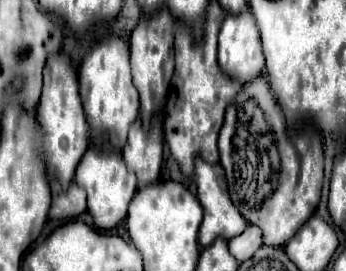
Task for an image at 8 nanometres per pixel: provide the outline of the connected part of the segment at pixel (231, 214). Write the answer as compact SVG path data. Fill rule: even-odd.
M201 158L195 162L195 182L197 182L197 198L203 206L203 222L199 228L199 244L211 246L215 238L235 238L247 228L247 220L239 214L239 210L233 206L229 192L227 192L227 180L221 164L207 164Z

